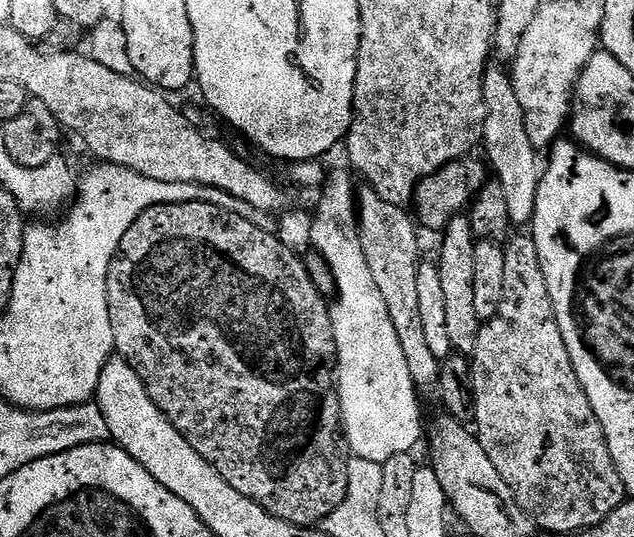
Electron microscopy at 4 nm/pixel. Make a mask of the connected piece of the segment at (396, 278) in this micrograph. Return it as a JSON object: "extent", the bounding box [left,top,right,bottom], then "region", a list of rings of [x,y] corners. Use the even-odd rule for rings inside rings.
{"extent":[357,185,441,388],"region":[[[370,185],[364,188],[357,195],[357,218],[365,261],[369,261],[369,269],[373,273],[373,281],[377,281],[377,289],[381,289],[381,297],[385,297],[385,305],[389,309],[393,329],[397,329],[397,337],[401,341],[411,379],[416,388],[434,388],[439,382],[441,360],[429,349],[418,308],[417,279],[421,260],[419,235],[415,232],[416,220],[407,207],[398,207],[385,201],[385,197],[378,195]]]}

